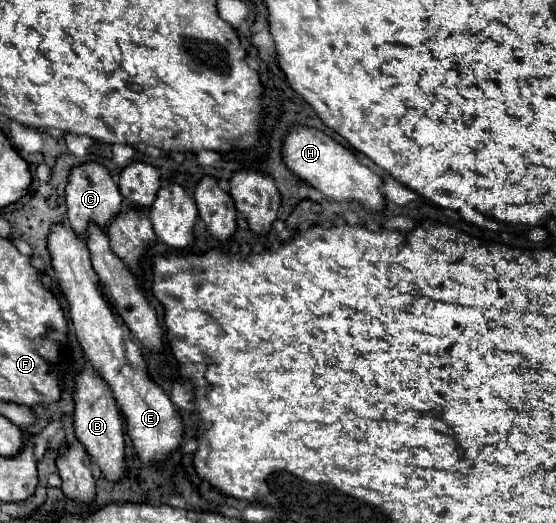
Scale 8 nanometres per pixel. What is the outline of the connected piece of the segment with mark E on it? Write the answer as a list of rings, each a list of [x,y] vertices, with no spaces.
[[[57,222],[49,230],[47,248],[51,254],[51,266],[55,270],[59,288],[69,304],[69,316],[75,326],[75,336],[83,346],[85,358],[97,372],[101,372],[101,378],[109,384],[119,408],[123,410],[129,424],[127,432],[133,440],[139,458],[143,462],[167,458],[181,444],[181,416],[169,396],[149,378],[139,344],[133,340],[129,328],[125,328],[121,316],[117,316],[117,310],[105,298],[99,284],[99,276],[91,266],[85,238],[73,232],[67,222]]]

